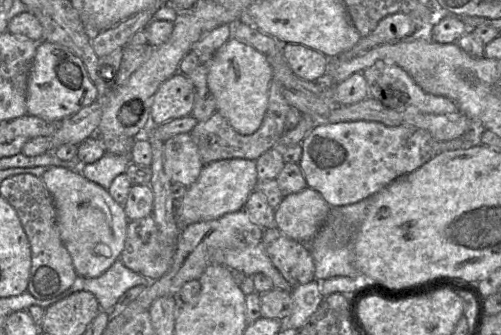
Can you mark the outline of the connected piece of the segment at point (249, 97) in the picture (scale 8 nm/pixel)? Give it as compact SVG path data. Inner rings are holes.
M231 37L216 51L208 63L203 64L207 66L207 84L215 98L216 110L241 135L251 135L256 132L262 124L268 107L269 88L273 79L268 57L252 46Z

